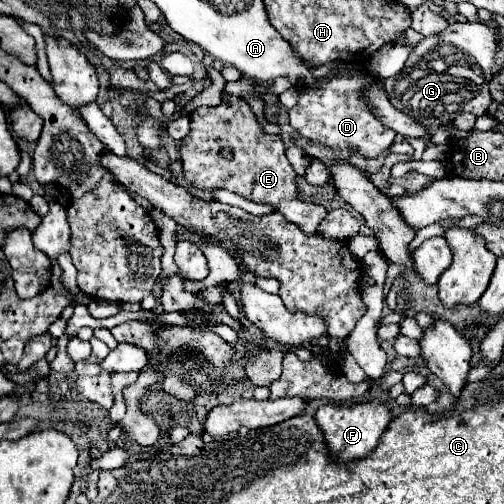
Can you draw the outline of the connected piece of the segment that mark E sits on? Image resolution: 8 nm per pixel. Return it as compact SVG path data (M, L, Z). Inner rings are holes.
M225 96L219 106L201 106L191 114L191 130L185 142L181 142L179 156L183 162L183 178L189 186L199 190L225 188L255 204L269 204L307 234L313 234L329 212L325 206L305 202L297 196L297 174L285 158L281 136L265 134L249 104L237 96ZM225 148L231 150L231 158L221 154Z

